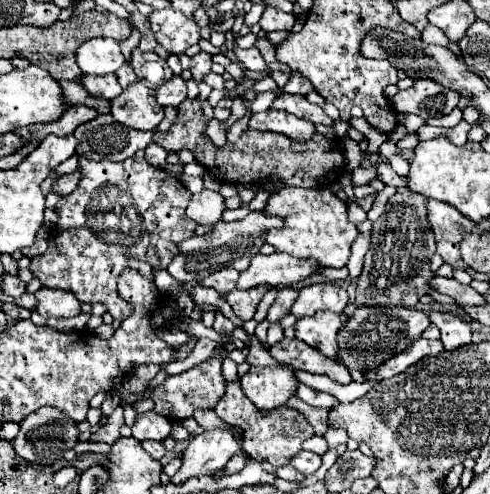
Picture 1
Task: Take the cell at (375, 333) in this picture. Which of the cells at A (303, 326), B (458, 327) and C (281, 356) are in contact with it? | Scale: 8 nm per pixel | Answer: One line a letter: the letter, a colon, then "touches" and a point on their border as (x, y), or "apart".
A: touches (336, 338)
B: touches (428, 316)
C: touches (342, 364)

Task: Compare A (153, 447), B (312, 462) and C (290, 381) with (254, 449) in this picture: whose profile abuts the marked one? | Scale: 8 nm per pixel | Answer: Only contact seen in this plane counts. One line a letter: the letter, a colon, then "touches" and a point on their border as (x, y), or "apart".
A: apart
B: touches (293, 456)
C: touches (253, 402)

